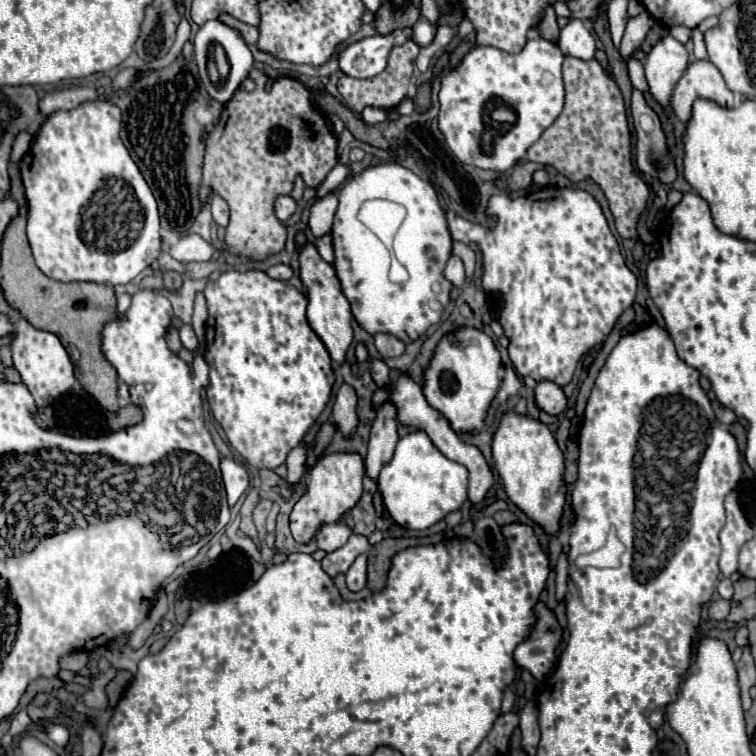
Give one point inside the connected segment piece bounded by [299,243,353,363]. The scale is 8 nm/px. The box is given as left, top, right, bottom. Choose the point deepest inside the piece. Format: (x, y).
(328, 311)

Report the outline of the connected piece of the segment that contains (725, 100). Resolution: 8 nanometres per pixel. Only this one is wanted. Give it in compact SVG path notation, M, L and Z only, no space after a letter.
M711 61L691 63L673 91L671 107L683 123L691 119L691 107L695 99L709 99L727 109L733 107L733 93Z

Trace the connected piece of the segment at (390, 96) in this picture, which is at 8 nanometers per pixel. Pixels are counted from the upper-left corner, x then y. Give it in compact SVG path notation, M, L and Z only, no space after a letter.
M409 39L405 45L399 45L397 49L391 51L387 67L379 75L375 75L371 79L353 79L349 75L343 75L339 79L339 93L343 95L347 107L355 113L361 113L367 105L381 107L381 109L391 109L391 107L399 105L407 97L409 79L413 75L413 59L417 57L417 53L419 53L419 47Z

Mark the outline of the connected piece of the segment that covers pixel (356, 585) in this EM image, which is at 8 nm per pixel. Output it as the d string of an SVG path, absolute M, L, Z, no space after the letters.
M361 553L347 571L347 587L351 591L361 591L367 583L367 557Z

